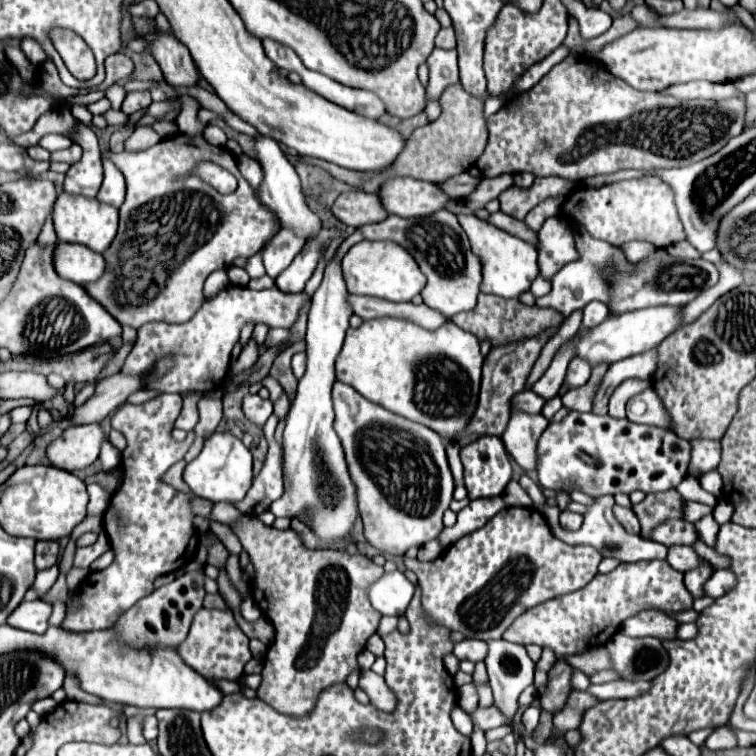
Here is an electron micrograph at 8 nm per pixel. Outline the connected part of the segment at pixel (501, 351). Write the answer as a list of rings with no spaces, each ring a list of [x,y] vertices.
[[[546,330],[544,334],[532,338],[532,340],[524,340],[524,342],[516,342],[510,346],[502,346],[502,348],[494,348],[490,350],[488,358],[484,360],[484,368],[482,368],[482,388],[480,388],[480,400],[478,400],[478,408],[468,424],[468,428],[464,430],[462,436],[470,436],[470,434],[490,434],[490,436],[502,436],[508,420],[510,420],[510,400],[516,392],[522,392],[526,388],[526,380],[528,374],[534,366],[534,360],[538,358],[542,344],[548,342],[548,338],[552,338],[556,334],[556,330]]]

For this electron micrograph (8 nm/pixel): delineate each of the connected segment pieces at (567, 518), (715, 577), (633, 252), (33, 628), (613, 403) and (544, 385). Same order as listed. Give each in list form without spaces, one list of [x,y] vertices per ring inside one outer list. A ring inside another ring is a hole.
[[[564,510],[564,512],[560,512],[560,524],[562,524],[562,528],[566,528],[566,530],[578,530],[578,528],[582,526],[582,514]]]
[[[714,570],[708,584],[704,584],[704,590],[706,590],[706,596],[720,598],[734,586],[736,586],[736,574],[732,570]]]
[[[638,240],[626,242],[626,244],[622,244],[622,246],[624,246],[624,254],[626,254],[626,258],[628,258],[630,262],[638,262],[638,260],[642,260],[642,256],[646,256],[650,250],[654,250],[652,244],[648,244],[648,242],[638,242]]]
[[[42,600],[22,602],[8,616],[8,624],[18,628],[18,630],[26,630],[26,632],[34,632],[34,634],[44,634],[46,628],[48,628],[50,612],[52,612],[52,606],[48,606]]]
[[[625,380],[612,393],[608,403],[608,414],[612,418],[626,418],[626,404],[628,400],[645,390],[649,385],[650,382],[645,380]]]
[[[564,344],[560,348],[560,352],[556,352],[550,368],[544,372],[544,376],[532,384],[532,392],[536,392],[538,396],[542,396],[544,400],[552,398],[552,396],[558,396],[558,390],[564,382],[564,376],[566,376],[566,368],[568,368],[568,362],[576,356],[576,350],[574,350],[574,344]]]

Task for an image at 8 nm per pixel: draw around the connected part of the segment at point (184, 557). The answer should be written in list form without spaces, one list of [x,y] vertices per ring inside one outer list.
[[[164,394],[144,404],[124,404],[112,418],[112,428],[120,430],[128,446],[122,450],[122,484],[114,492],[108,510],[104,512],[104,530],[110,538],[114,562],[100,570],[90,572],[78,588],[78,606],[66,608],[60,626],[68,632],[106,630],[132,608],[138,600],[154,590],[154,580],[162,574],[184,568],[198,548],[198,534],[194,530],[192,500],[194,494],[178,492],[162,482],[164,472],[184,458],[194,432],[188,432],[184,442],[174,442],[174,420],[182,410],[180,394]]]

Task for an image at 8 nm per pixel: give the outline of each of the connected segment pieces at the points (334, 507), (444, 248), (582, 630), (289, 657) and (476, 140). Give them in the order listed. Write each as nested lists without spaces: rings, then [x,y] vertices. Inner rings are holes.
[[[334,254],[334,258],[326,264],[322,284],[314,292],[308,310],[308,332],[306,332],[308,368],[306,374],[300,378],[296,398],[286,414],[286,426],[282,438],[284,494],[270,508],[274,516],[284,516],[290,520],[306,516],[310,520],[308,524],[310,530],[322,542],[338,542],[348,538],[358,518],[356,488],[348,474],[344,450],[332,428],[334,410],[330,398],[332,384],[336,380],[334,362],[342,348],[344,334],[348,330],[348,320],[352,314],[354,310],[348,304],[348,290],[342,278],[342,268],[336,262]]]
[[[438,210],[422,218],[388,216],[378,224],[362,226],[362,232],[364,238],[368,240],[392,240],[414,256],[420,270],[428,278],[424,290],[420,292],[426,306],[442,312],[446,318],[476,306],[476,298],[480,294],[480,282],[482,282],[480,258],[472,254],[468,236],[452,212]]]
[[[662,560],[652,562],[634,562],[634,564],[620,564],[616,570],[608,574],[596,574],[590,584],[584,588],[556,596],[536,608],[524,612],[524,616],[516,618],[516,624],[504,632],[504,640],[516,644],[538,644],[542,648],[552,648],[556,656],[556,664],[548,672],[548,690],[540,696],[540,708],[544,712],[556,714],[560,712],[572,688],[572,666],[566,662],[570,654],[582,654],[592,646],[606,644],[620,628],[620,624],[636,616],[642,610],[660,610],[666,614],[676,614],[692,608],[692,596],[684,588],[682,572],[676,572]]]
[[[240,516],[230,524],[230,528],[254,564],[252,598],[276,628],[276,640],[270,644],[264,657],[258,698],[270,704],[276,712],[302,718],[312,712],[318,696],[326,688],[346,682],[346,678],[358,668],[356,656],[364,650],[382,618],[382,614],[376,612],[368,600],[368,586],[374,584],[384,570],[364,554],[352,556],[336,550],[308,550],[302,546],[296,532],[280,532],[260,520],[250,520],[250,516]]]
[[[454,84],[442,92],[440,104],[442,104],[440,118],[422,128],[416,128],[408,138],[402,154],[396,158],[394,166],[382,172],[380,176],[376,176],[374,180],[364,182],[362,186],[364,192],[376,192],[384,180],[394,176],[410,176],[416,180],[438,184],[460,172],[466,172],[480,158],[488,138],[486,118],[482,116],[484,100],[476,100],[474,96],[468,96],[468,92],[464,92],[460,84]]]

